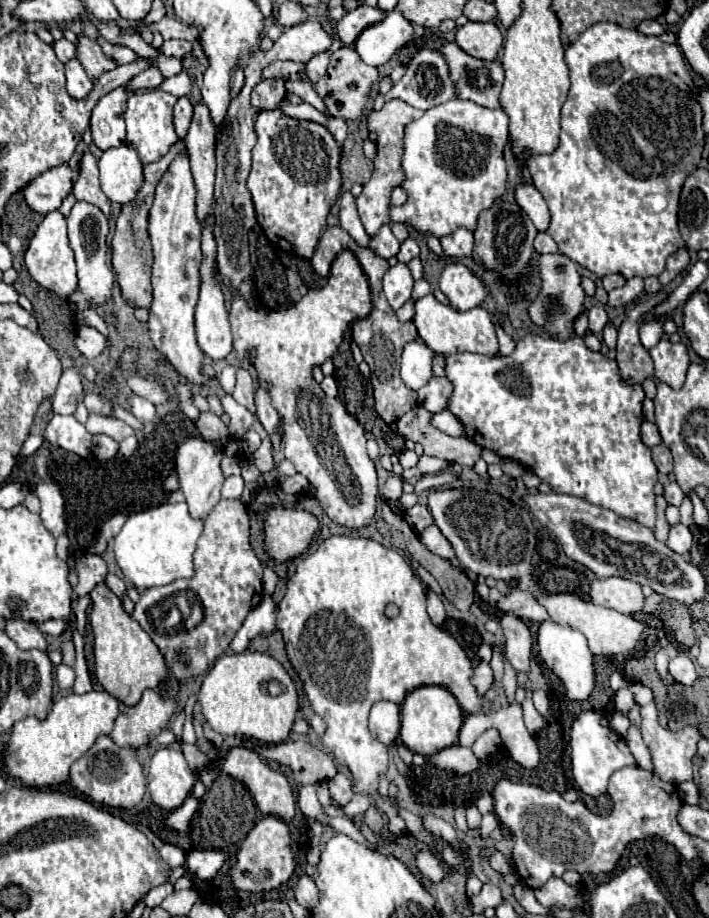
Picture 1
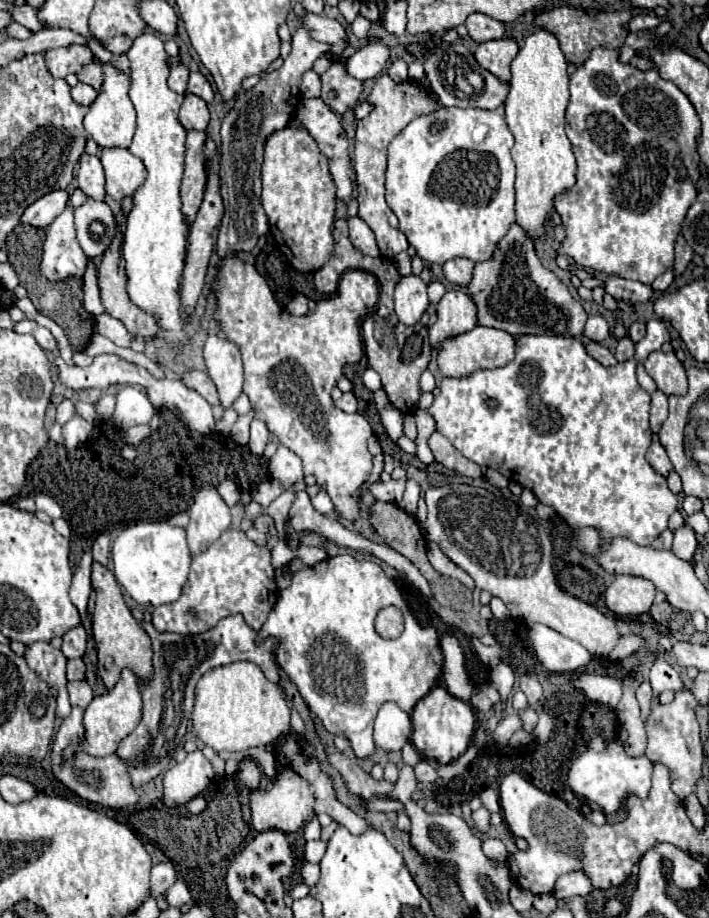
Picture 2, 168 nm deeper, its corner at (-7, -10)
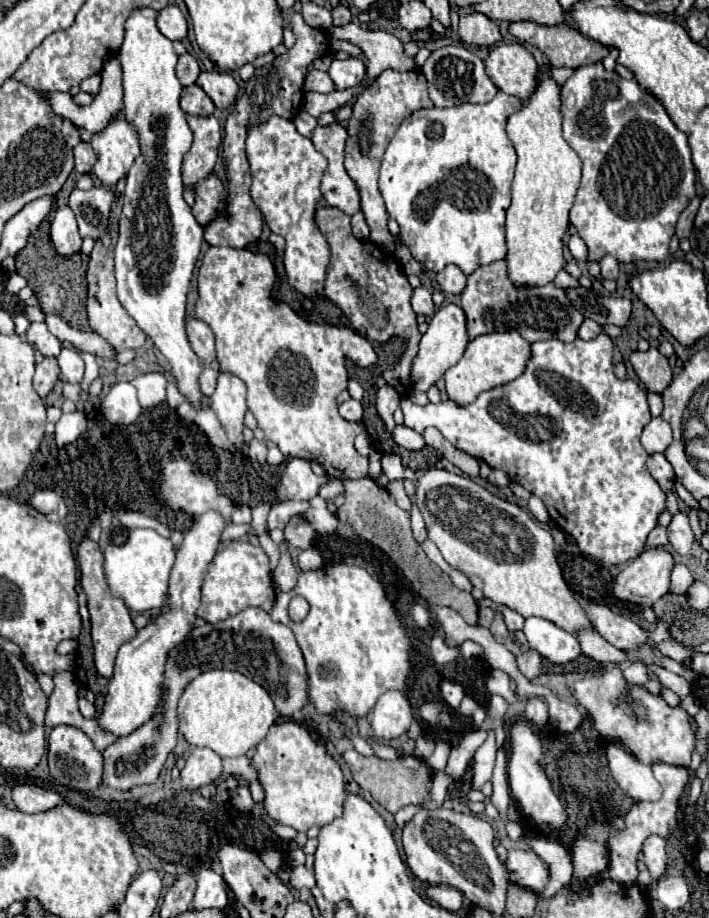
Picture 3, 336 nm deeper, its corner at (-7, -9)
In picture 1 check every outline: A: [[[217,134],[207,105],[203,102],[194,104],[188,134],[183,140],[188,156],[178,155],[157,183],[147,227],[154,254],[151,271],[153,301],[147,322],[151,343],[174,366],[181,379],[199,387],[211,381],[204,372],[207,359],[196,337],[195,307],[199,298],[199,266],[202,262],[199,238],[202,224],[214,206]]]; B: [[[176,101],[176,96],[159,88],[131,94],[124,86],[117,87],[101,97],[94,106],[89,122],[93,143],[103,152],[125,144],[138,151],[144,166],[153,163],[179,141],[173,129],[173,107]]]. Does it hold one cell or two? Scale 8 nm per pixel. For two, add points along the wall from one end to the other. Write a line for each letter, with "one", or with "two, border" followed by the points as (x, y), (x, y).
A: two, border (188, 155), (188, 164), (196, 191), (196, 216), (201, 225)
B: two, border (131, 94), (127, 98), (126, 108), (122, 114), (126, 131), (125, 143)

